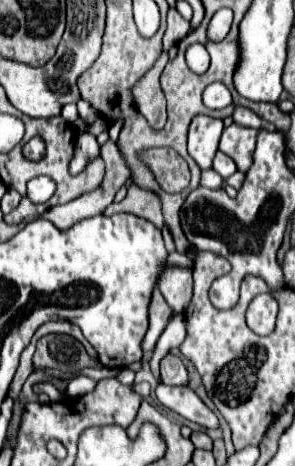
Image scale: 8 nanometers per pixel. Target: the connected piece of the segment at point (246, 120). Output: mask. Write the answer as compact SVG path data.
M235 106L235 110L233 110L233 120L235 120L237 124L241 124L241 126L251 126L251 128L255 128L255 130L259 130L259 128L275 130L275 126L273 126L271 122L259 118L253 110L249 110L249 108L241 108L241 106L239 106L239 108Z

